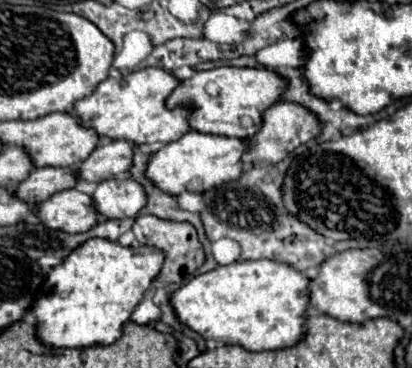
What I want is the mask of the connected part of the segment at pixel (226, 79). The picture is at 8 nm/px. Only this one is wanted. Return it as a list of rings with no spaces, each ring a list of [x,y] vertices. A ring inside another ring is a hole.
[[[216,67],[210,71],[198,71],[194,77],[184,79],[168,97],[166,105],[174,107],[180,103],[192,103],[194,111],[190,113],[190,127],[200,133],[248,139],[256,135],[256,129],[260,129],[264,109],[280,101],[286,89],[288,79],[266,67]]]

